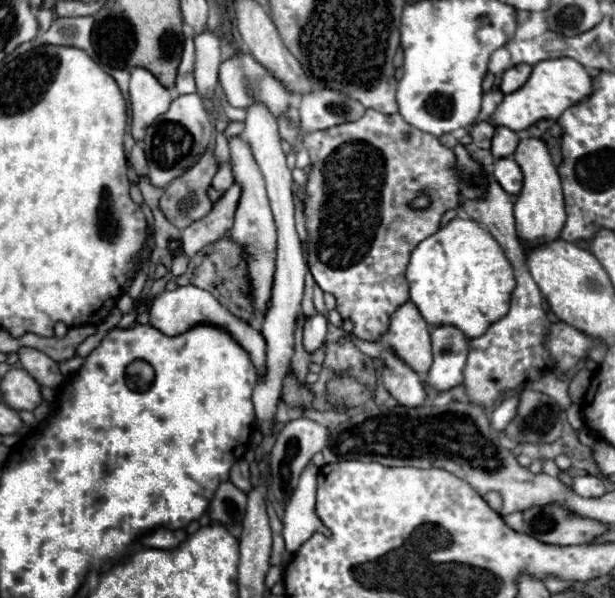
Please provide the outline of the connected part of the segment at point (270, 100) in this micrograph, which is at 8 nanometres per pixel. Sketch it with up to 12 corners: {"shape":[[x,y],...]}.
{"shape":[[237,53],[219,67],[219,83],[233,107],[251,97],[267,101],[275,117],[291,93],[251,53]]}

